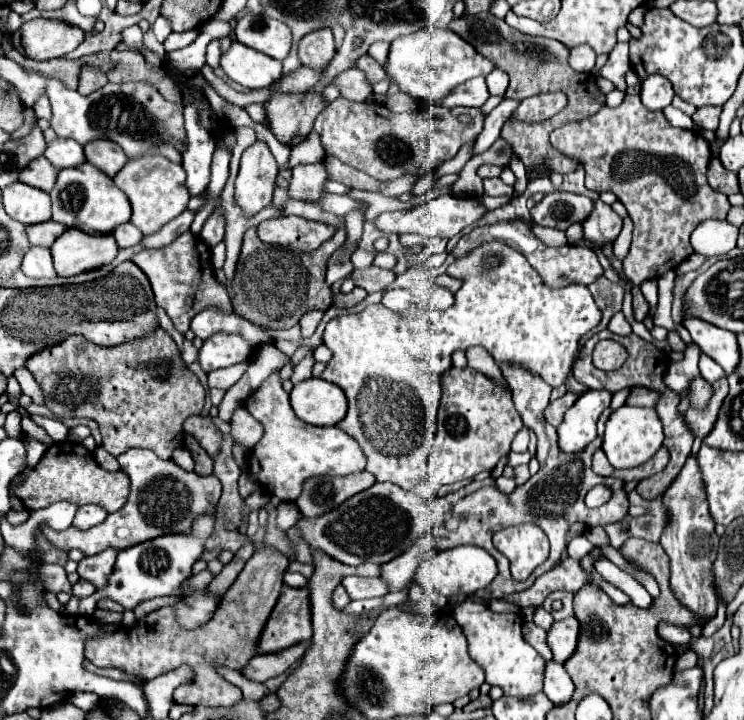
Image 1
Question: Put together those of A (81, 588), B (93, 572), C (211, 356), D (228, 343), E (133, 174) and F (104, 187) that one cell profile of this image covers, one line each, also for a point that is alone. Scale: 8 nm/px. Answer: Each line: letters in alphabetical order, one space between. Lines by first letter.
A
B
C D
E
F

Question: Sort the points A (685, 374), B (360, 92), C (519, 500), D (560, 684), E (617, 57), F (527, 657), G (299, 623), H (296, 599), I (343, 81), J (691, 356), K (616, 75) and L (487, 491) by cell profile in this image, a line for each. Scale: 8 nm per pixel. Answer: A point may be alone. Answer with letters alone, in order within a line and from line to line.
A J
B I
C L
D
E K
F
G H

